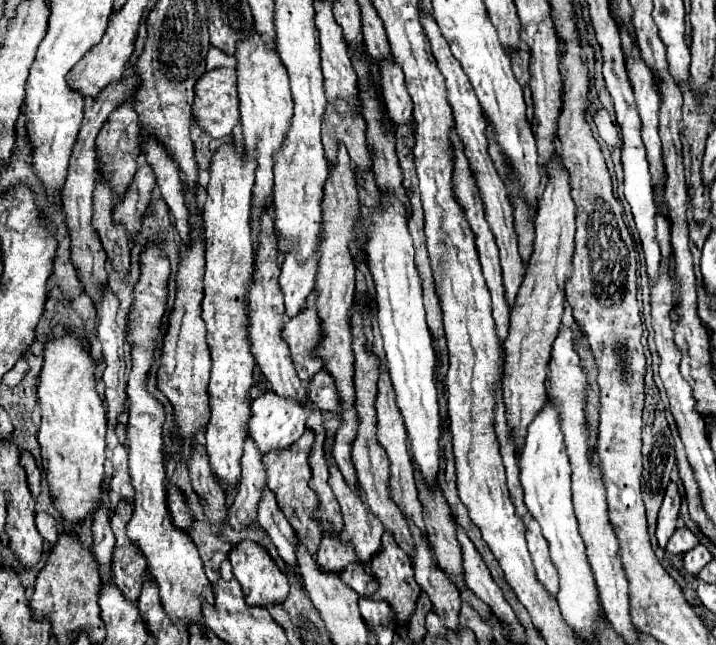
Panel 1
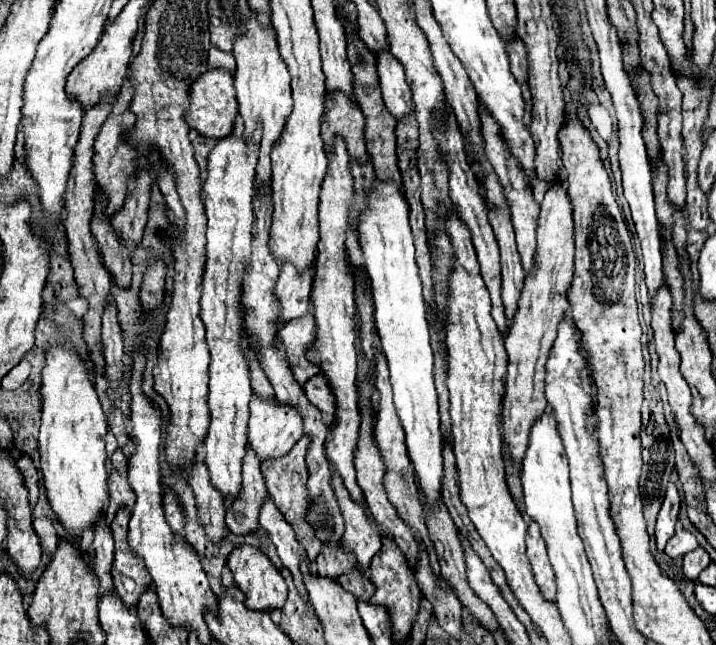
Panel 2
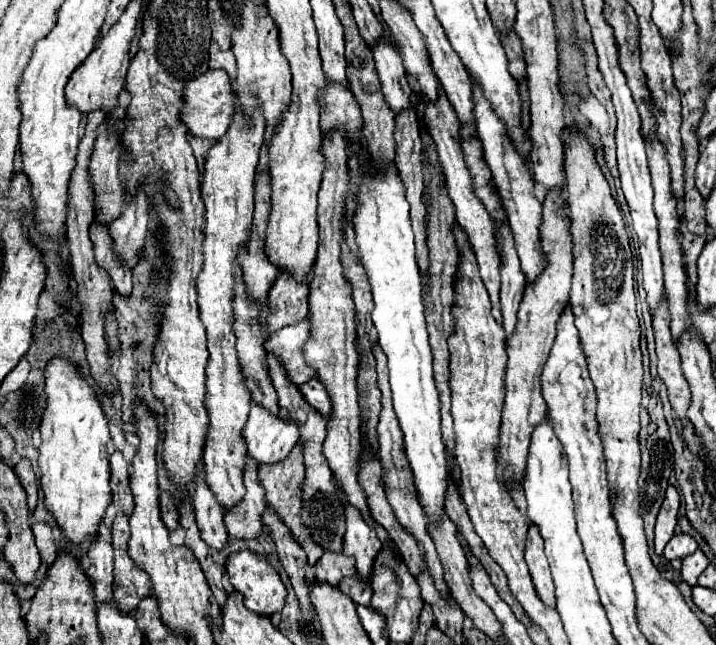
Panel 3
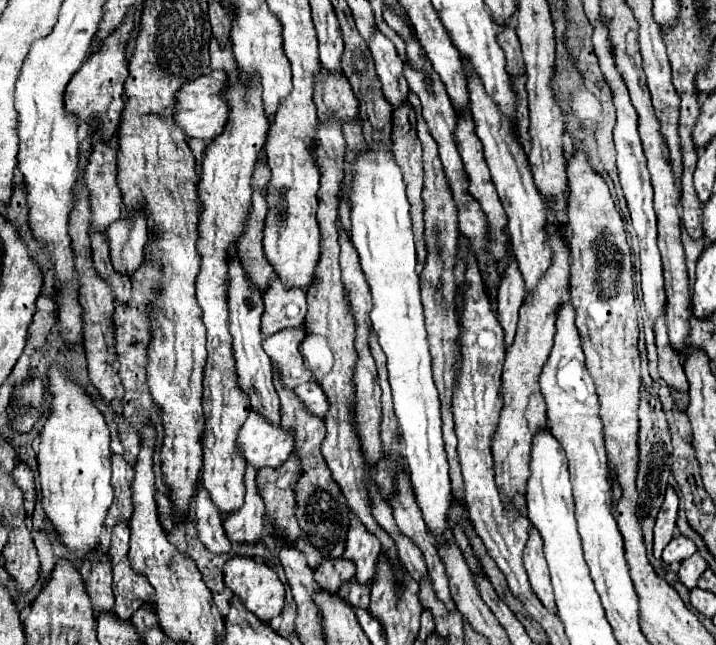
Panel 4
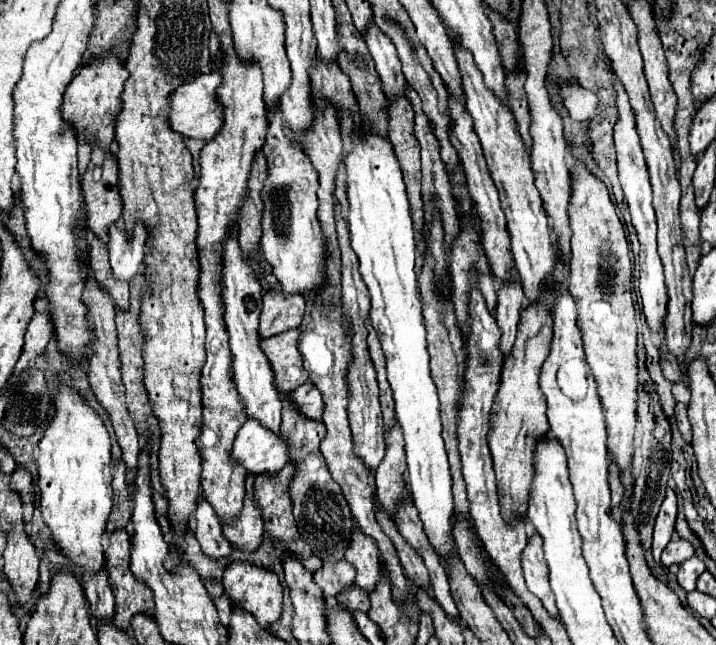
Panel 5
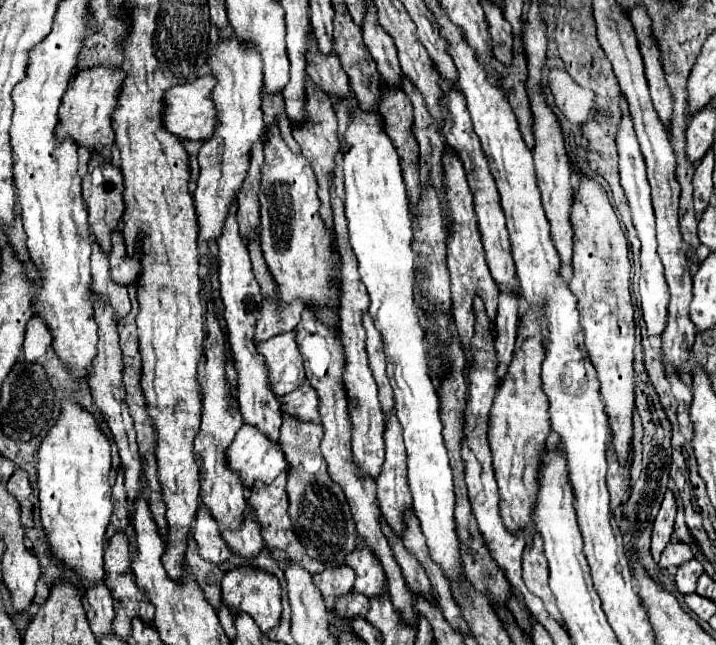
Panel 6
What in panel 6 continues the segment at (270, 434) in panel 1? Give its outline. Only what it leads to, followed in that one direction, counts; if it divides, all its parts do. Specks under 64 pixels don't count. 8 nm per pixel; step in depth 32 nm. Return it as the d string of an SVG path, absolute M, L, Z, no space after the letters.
M244 424L238 430L226 458L230 468L240 474L244 486L252 486L256 480L268 484L286 468L282 444L270 440L252 424Z

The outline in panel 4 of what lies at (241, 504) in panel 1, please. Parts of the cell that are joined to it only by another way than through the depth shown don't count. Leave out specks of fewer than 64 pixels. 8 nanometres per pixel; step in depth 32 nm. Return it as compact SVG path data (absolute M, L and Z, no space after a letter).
M246 466L246 498L240 510L224 518L224 530L232 542L258 542L264 534L264 500L256 484L256 468Z

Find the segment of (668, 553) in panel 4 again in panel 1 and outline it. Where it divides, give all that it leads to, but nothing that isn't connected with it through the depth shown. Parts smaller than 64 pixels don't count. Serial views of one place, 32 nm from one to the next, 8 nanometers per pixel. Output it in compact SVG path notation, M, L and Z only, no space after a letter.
M678 528L678 530L672 534L672 538L668 540L666 550L668 550L670 554L684 554L684 552L688 552L690 548L694 548L696 544L698 544L698 538L696 538L688 528Z

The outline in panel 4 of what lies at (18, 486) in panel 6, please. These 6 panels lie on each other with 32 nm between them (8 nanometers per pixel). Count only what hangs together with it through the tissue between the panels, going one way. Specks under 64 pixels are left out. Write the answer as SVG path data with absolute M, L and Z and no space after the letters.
M18 462L16 468L12 470L12 476L16 480L16 484L22 488L24 492L24 508L26 514L32 516L34 512L34 504L36 504L36 486L34 486L34 472L26 462Z

